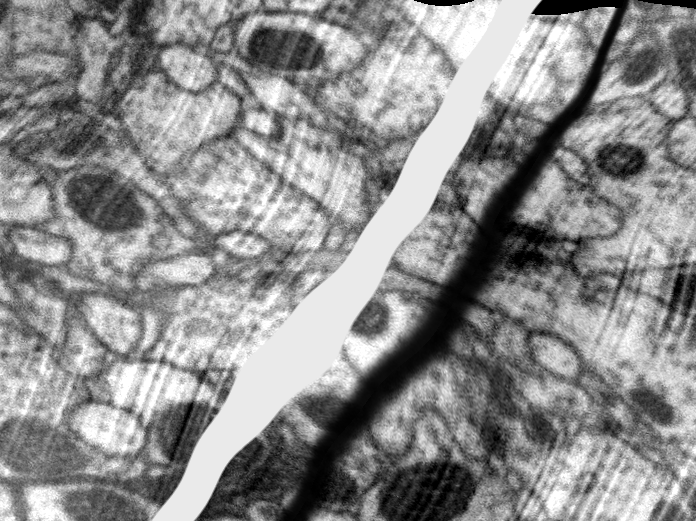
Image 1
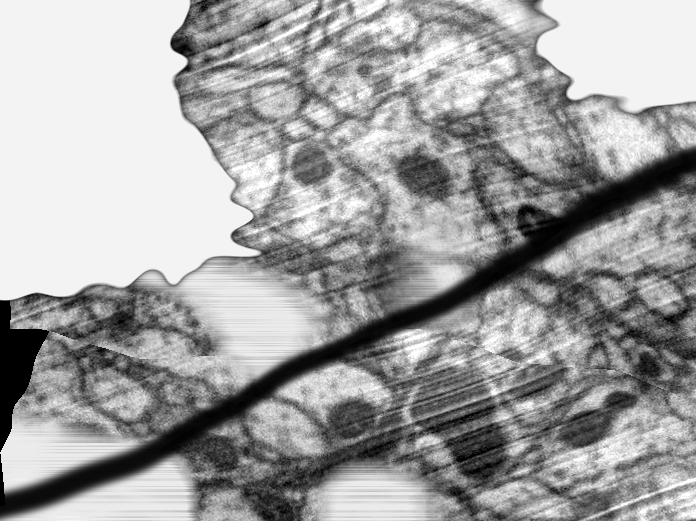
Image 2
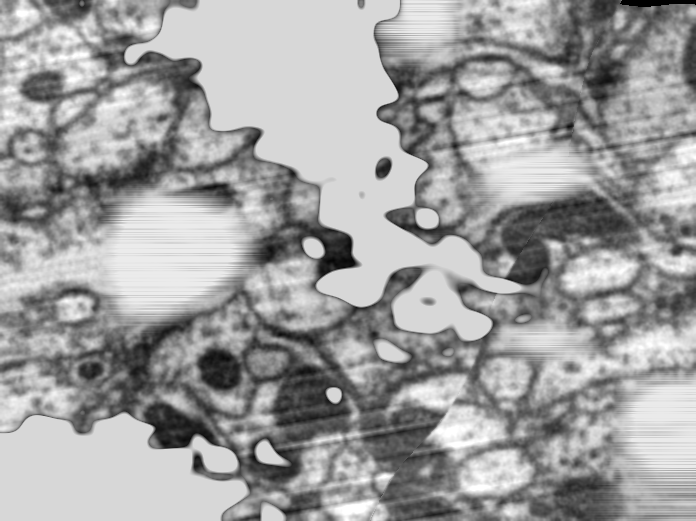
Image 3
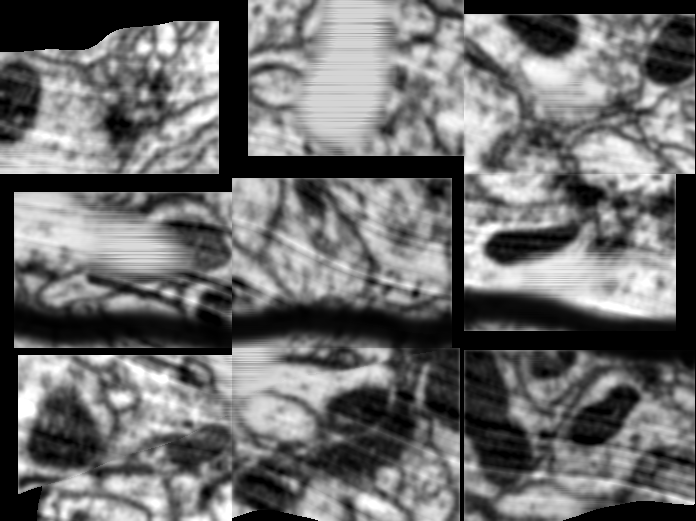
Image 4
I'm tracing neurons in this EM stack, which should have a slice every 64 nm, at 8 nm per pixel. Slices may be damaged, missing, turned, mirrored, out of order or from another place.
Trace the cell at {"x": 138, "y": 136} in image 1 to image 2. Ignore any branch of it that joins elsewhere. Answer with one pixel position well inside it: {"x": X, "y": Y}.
{"x": 239, "y": 161}

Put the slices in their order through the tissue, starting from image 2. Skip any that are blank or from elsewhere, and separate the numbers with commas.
2, 4, 3, 1

